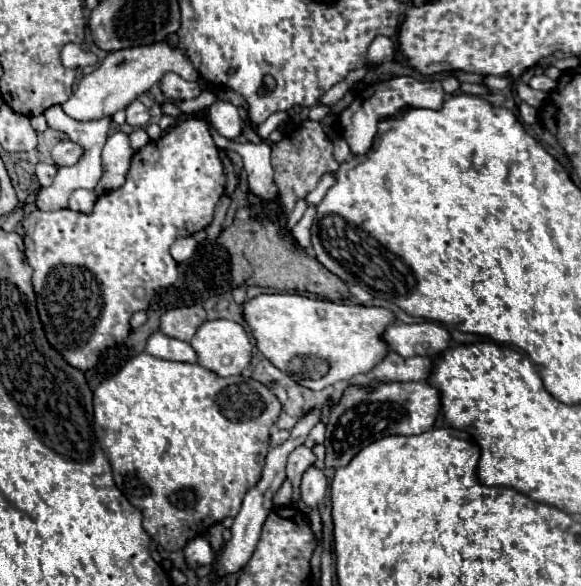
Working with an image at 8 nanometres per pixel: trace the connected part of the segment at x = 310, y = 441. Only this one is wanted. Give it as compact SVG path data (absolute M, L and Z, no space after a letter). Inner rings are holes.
M319 421L313 429L311 429L311 433L309 433L309 437L307 437L307 441L305 441L305 445L311 449L313 445L317 445L317 443L323 443L323 439L325 439L325 425Z

